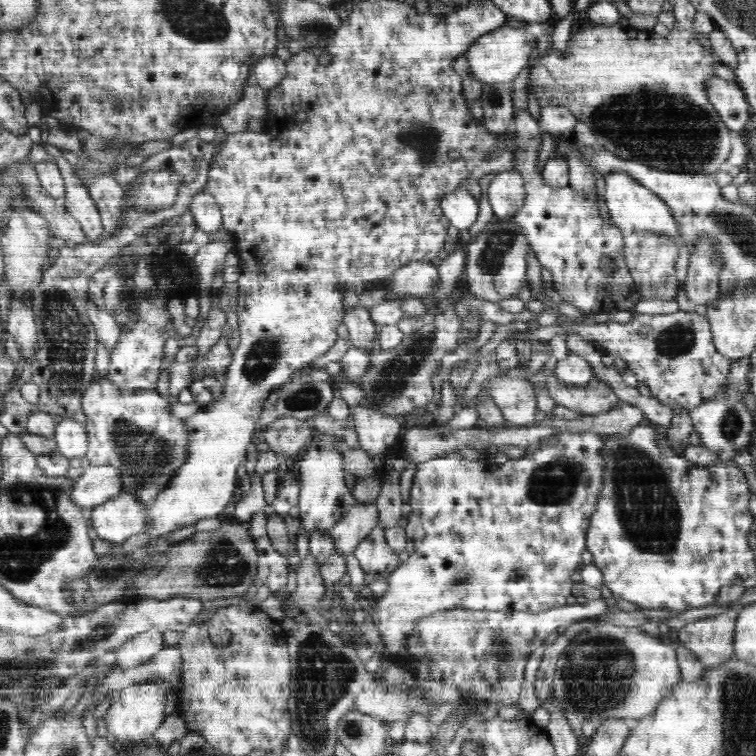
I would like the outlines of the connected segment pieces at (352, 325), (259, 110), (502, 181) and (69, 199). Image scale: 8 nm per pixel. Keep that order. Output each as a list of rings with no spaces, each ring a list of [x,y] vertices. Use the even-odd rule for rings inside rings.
[[[356,304],[345,312],[343,323],[348,329],[354,347],[364,348],[368,352],[377,348],[378,327],[371,319],[369,309]]]
[[[258,84],[247,85],[243,90],[242,98],[240,98],[236,104],[228,107],[227,112],[220,116],[222,129],[224,129],[228,135],[248,131],[249,119],[264,119],[267,114],[265,98],[265,88]]]
[[[503,171],[495,175],[488,186],[488,200],[495,221],[509,222],[525,204],[525,199],[525,182],[517,171]]]
[[[61,155],[55,157],[56,164],[64,180],[65,197],[63,206],[81,224],[85,237],[93,245],[107,235],[96,203],[81,184],[77,169],[74,169]]]

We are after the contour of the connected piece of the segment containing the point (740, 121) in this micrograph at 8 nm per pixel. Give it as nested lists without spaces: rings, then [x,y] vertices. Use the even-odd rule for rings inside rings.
[[[709,78],[704,82],[708,102],[717,110],[732,133],[751,125],[751,111],[745,92],[733,81]]]

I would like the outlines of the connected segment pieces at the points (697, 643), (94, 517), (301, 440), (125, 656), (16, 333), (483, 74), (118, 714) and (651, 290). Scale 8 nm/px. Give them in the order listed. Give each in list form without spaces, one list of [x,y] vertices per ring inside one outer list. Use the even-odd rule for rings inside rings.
[[[741,606],[696,620],[676,630],[676,643],[694,652],[706,669],[716,669],[734,656],[734,635]]]
[[[121,492],[92,509],[90,524],[94,536],[117,546],[130,536],[145,532],[147,508],[136,497]]]
[[[293,416],[277,418],[264,431],[269,450],[286,456],[297,454],[304,446],[308,446],[314,435],[315,431],[308,421]]]
[[[150,630],[144,634],[138,634],[127,642],[124,642],[116,652],[116,666],[121,669],[132,669],[148,662],[158,650],[164,648],[164,636],[162,632]]]
[[[13,300],[5,319],[7,322],[6,331],[14,336],[21,356],[25,360],[31,361],[35,355],[34,352],[36,352],[37,339],[33,307],[26,305],[26,303],[20,303],[20,301],[14,304]]]
[[[502,25],[496,30],[483,34],[470,44],[470,50],[464,54],[469,63],[469,72],[486,84],[512,83],[514,78],[526,68],[526,62],[530,62],[530,54],[534,54],[538,42],[536,35],[530,31],[516,29],[508,25]]]
[[[158,683],[133,684],[132,686],[120,689],[113,693],[111,705],[109,706],[104,718],[108,732],[116,737],[116,741],[122,744],[138,742],[144,740],[146,736],[153,736],[156,729],[167,718],[164,713],[166,708],[166,693],[164,686]]]
[[[631,231],[625,233],[623,239],[626,267],[641,298],[675,300],[680,289],[675,274],[675,263],[679,256],[680,245],[673,238],[666,238],[665,235],[657,234],[656,231]]]

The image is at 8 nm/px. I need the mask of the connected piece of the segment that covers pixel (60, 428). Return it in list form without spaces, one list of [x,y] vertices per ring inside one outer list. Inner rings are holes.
[[[62,419],[55,426],[58,451],[66,458],[85,458],[89,447],[85,425],[74,419]]]

